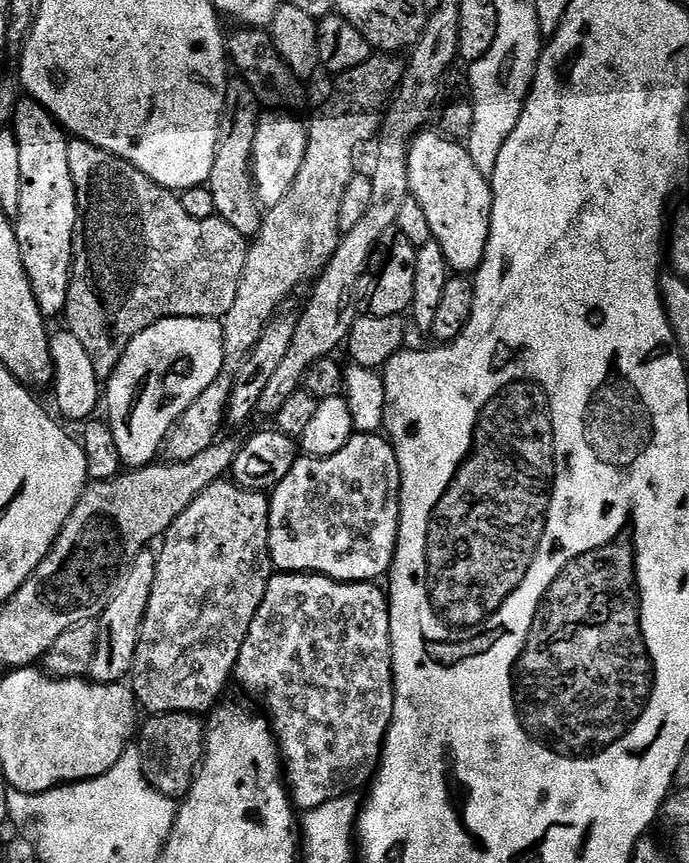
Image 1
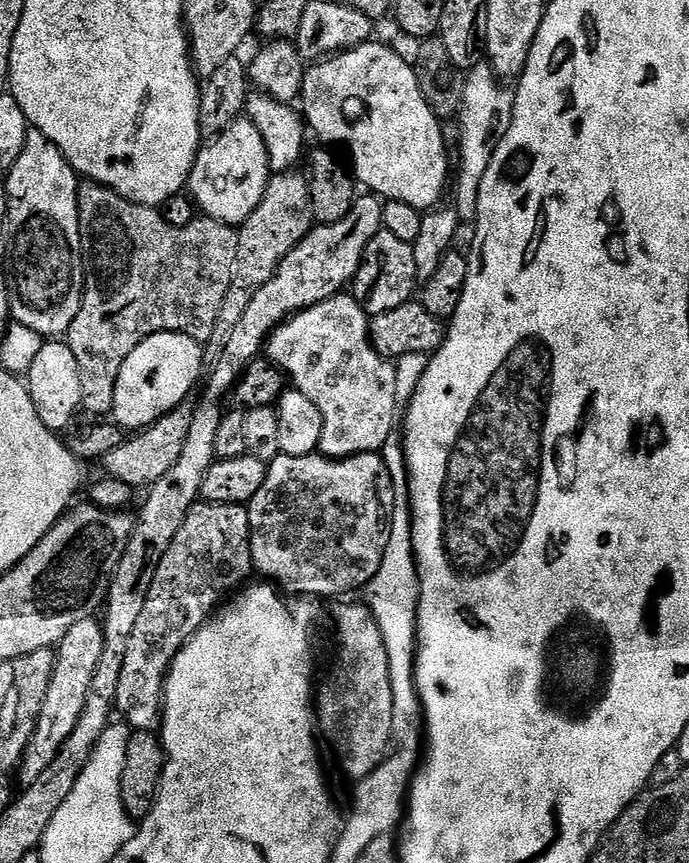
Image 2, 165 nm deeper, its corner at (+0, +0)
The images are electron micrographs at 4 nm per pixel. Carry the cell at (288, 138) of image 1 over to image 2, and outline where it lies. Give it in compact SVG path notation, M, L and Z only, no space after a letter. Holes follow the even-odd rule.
M247 118L235 120L227 130L209 140L212 141L207 141L196 154L187 191L207 219L239 226L258 210L258 202L262 202L262 194L266 194L266 186L274 175L268 147L258 126Z

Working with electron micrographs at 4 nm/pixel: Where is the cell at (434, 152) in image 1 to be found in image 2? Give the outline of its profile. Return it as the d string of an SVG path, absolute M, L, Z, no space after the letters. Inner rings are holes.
M369 42L367 44L359 44L359 46L357 46L356 48L346 48L342 52L337 52L337 53L327 57L327 58L321 59L319 62L313 63L313 64L316 64L316 65L314 65L313 68L312 68L312 65L311 65L311 67L309 67L307 69L307 71L305 71L305 74L304 74L304 91L302 93L302 101L304 100L304 108L302 107L302 115L303 115L303 117L306 121L307 127L309 129L311 129L311 131L312 131L312 128L313 128L313 130L316 131L317 134L320 135L322 139L324 139L324 140L321 140L321 141L323 141L323 143L325 145L337 146L336 144L340 144L344 140L345 146L348 147L350 151L352 151L352 160L350 159L350 167L351 167L357 181L359 181L359 183L361 185L363 185L363 187L364 187L364 184L365 184L366 187L368 187L368 188L365 188L365 189L367 189L367 191L369 193L375 194L375 195L383 198L385 201L401 200L402 202L406 202L410 206L414 206L415 208L418 208L418 209L421 209L421 210L435 209L437 207L437 205L439 205L441 203L441 201L443 201L443 200L440 200L440 199L442 199L443 196L444 196L444 187L446 187L447 184L448 184L448 187L449 187L449 184L450 184L450 178L449 178L449 182L448 182L448 152L447 152L446 149L444 149L444 132L443 132L442 129L440 129L440 127L442 127L441 121L430 110L430 106L428 105L428 103L426 102L426 98L422 94L422 90L420 89L420 83L418 82L418 78L416 77L415 67L413 67L413 65L411 63L409 63L409 61L408 61L408 64L407 64L407 62L404 61L403 58L400 57L399 54L396 53L394 49L387 48L387 46L384 45L384 44L376 44L376 43L377 42Z

